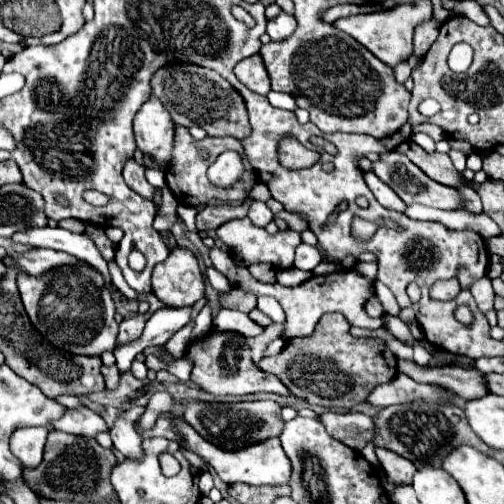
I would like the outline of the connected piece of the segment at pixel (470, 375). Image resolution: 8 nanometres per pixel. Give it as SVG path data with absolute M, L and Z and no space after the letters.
M397 360L397 370L401 374L407 374L415 382L421 384L435 384L439 388L451 390L459 394L465 400L473 400L477 396L487 394L487 386L483 380L483 374L479 370L465 370L457 366L419 366L413 360Z

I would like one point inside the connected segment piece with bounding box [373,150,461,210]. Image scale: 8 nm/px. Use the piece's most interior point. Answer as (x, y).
(397, 171)

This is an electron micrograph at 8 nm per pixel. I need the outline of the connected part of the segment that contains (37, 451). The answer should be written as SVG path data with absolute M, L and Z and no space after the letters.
M35 426L35 428L17 428L11 434L11 452L23 462L25 468L33 468L43 460L43 446L47 440L49 428Z

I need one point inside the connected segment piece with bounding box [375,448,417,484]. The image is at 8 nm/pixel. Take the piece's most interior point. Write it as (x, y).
(399, 469)

